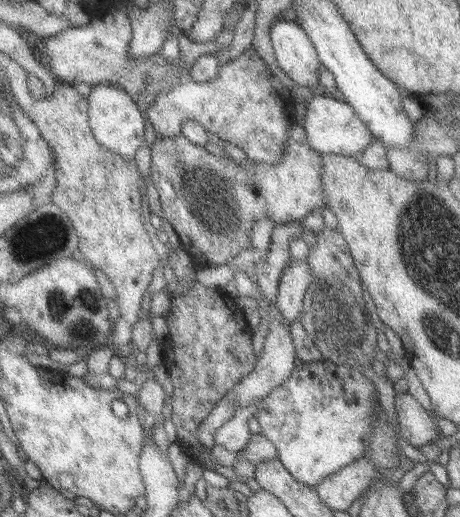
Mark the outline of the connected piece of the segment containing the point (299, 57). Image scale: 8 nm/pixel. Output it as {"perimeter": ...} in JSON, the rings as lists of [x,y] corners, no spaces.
{"perimeter":[[[294,20],[271,22],[269,27],[271,51],[275,59],[274,63],[284,73],[285,77],[292,81],[293,85],[312,86],[318,85],[318,68],[321,67],[315,50],[310,44],[310,39],[302,28]]]}

